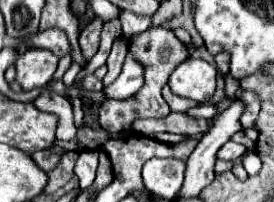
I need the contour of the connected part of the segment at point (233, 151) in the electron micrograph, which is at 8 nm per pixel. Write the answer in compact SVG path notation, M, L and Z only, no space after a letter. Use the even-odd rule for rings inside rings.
M228 141L228 143L224 143L224 145L220 147L218 159L236 159L236 157L240 157L244 151L246 151L244 145L234 143L234 141Z

